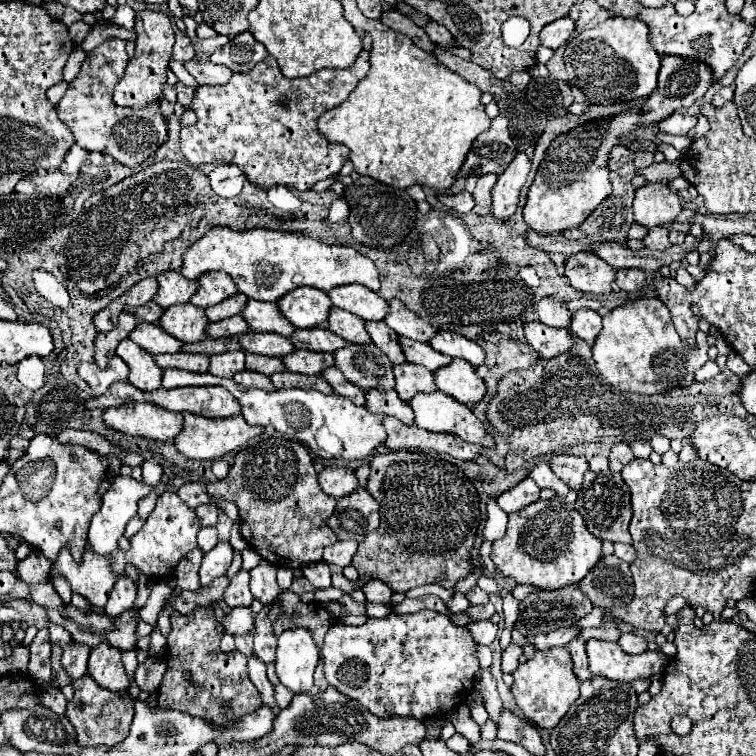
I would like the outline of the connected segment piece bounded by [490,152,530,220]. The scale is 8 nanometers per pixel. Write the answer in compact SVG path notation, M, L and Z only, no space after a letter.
M518 152L512 164L498 176L498 182L492 188L492 206L490 214L498 220L506 220L516 212L520 188L524 186L530 172L530 160L524 152Z

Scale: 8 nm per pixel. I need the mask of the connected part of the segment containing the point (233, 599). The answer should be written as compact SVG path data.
M240 570L232 580L230 580L230 586L226 588L224 592L224 602L228 606L250 606L254 596L248 588L248 580L250 580L250 574L246 570Z

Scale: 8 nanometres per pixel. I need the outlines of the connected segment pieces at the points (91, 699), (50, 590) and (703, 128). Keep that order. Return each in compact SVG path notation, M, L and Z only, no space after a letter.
M88 674L72 682L74 698L66 706L66 718L76 728L76 742L82 748L88 746L116 746L126 738L130 722L134 718L134 700L116 692L110 692L94 682Z
M30 584L30 598L40 606L62 606L60 596L52 584Z
M699 115L696 126L689 131L688 136L692 140L695 140L704 136L704 134L706 134L706 132L708 132L709 129L710 124L707 118L702 115Z

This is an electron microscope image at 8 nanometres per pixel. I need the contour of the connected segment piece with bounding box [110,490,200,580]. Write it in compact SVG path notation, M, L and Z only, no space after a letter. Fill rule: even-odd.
M162 492L158 496L158 504L154 512L146 518L146 524L130 538L130 550L114 550L110 554L112 558L112 572L120 578L126 576L126 566L132 564L140 574L144 574L150 580L170 578L174 576L174 566L186 558L190 550L196 548L196 534L200 530L200 522L196 518L196 512L188 508L176 492Z

